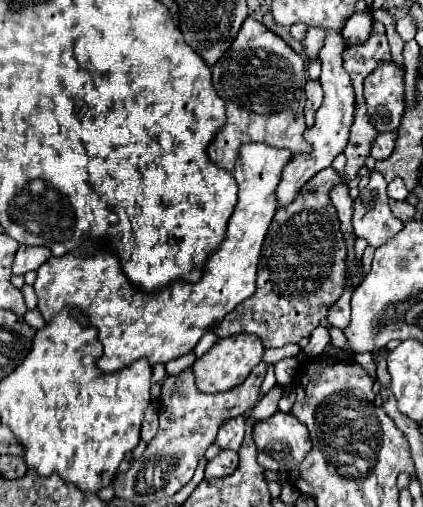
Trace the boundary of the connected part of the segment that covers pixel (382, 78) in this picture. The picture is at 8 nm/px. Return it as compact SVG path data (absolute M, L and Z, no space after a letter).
M394 61L380 63L380 67L372 71L372 77L364 79L364 99L368 119L372 119L376 131L396 131L404 115L404 69Z

